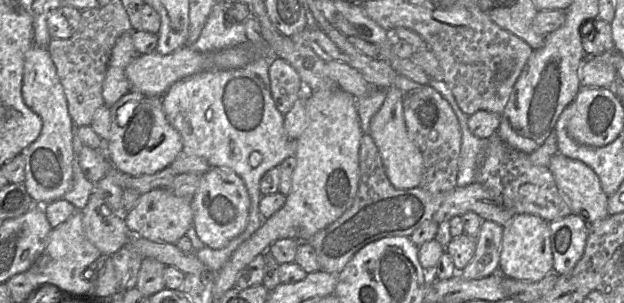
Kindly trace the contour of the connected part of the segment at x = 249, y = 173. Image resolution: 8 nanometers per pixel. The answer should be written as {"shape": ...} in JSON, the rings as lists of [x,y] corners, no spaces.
{"shape":[[[261,57],[240,69],[201,72],[174,83],[162,96],[162,106],[166,118],[182,138],[182,152],[205,158],[210,168],[231,169],[242,178],[249,194],[250,206],[247,226],[241,234],[233,238],[224,248],[211,249],[205,247],[193,226],[190,226],[186,232],[197,258],[212,274],[216,274],[237,247],[261,226],[264,219],[259,210],[262,197],[260,181],[264,174],[273,168],[279,167],[284,159],[294,156],[296,152],[296,141],[287,136],[284,128],[284,115],[277,109],[272,97],[269,65],[270,60]]]}

